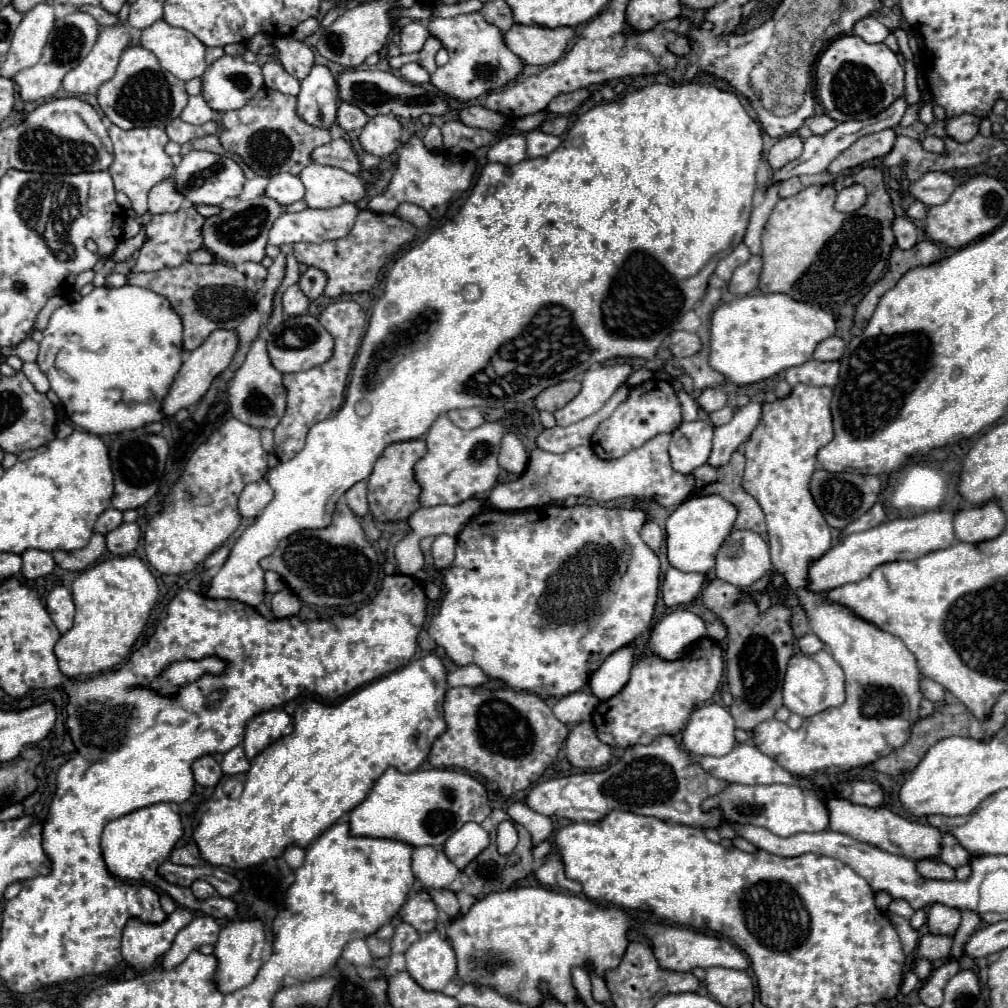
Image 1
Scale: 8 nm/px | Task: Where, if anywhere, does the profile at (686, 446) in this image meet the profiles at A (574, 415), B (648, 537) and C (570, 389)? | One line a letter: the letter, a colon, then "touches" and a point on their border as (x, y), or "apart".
A: apart
B: apart
C: apart

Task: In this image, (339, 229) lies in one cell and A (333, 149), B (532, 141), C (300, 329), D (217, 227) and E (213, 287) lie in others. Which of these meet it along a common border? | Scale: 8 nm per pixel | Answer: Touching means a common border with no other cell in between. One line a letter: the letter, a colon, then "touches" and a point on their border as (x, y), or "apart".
A: apart
B: apart
C: apart
D: touches (271, 227)
E: apart

